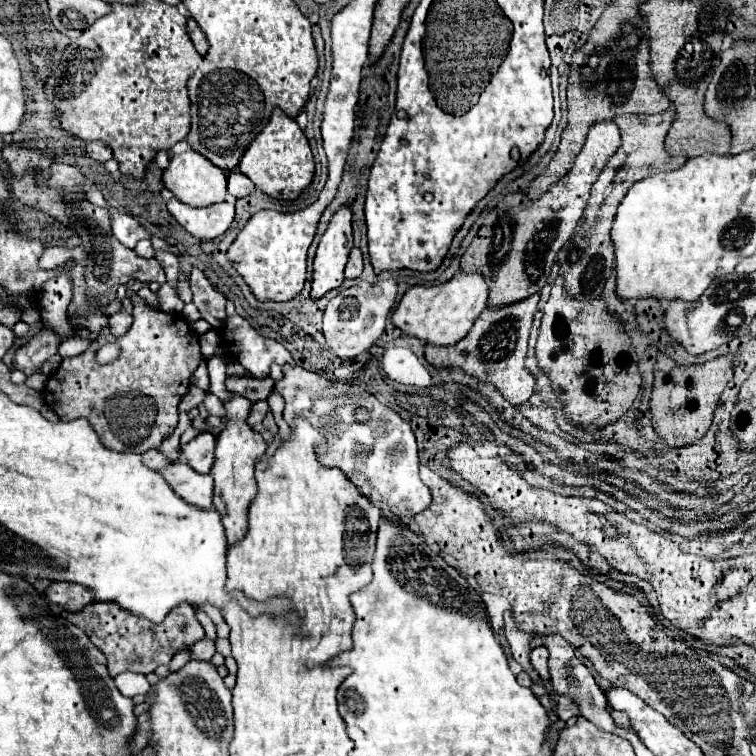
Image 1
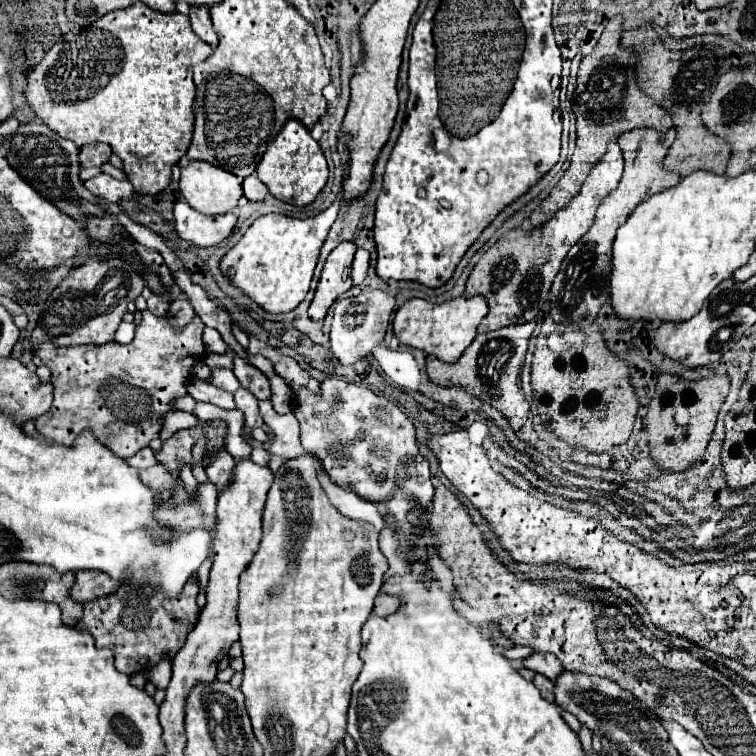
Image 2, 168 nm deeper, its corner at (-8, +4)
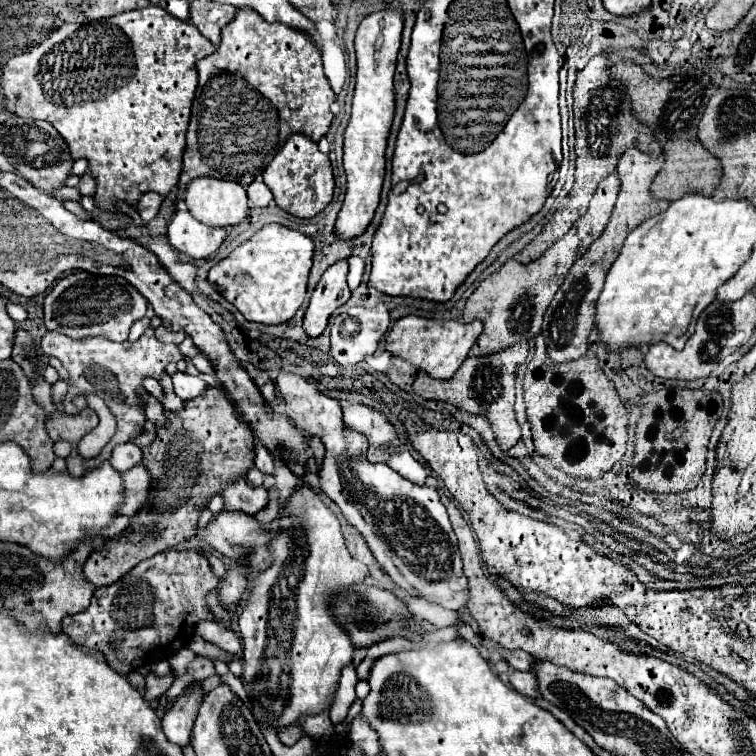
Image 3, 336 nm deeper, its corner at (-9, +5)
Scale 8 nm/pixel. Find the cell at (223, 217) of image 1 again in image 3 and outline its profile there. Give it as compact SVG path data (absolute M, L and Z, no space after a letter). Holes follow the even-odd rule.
M179 210L167 228L167 242L173 250L199 260L211 256L225 240L225 234L225 228L205 226L187 210Z

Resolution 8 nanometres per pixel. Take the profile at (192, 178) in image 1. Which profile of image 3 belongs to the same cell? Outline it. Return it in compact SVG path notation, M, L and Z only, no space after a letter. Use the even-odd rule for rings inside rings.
M197 178L189 184L185 204L193 218L211 228L241 224L247 214L247 192L241 184L217 178Z

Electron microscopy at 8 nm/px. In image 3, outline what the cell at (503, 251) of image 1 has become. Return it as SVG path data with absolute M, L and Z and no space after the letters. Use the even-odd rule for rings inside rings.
M615 174L607 176L599 184L587 214L583 214L575 222L575 226L561 240L557 240L539 260L527 266L519 264L517 260L509 260L499 272L491 274L487 280L481 282L481 286L467 300L461 316L463 322L473 322L473 320L483 322L483 334L469 350L469 356L489 356L489 352L511 348L517 342L529 342L541 332L543 314L549 308L555 292L563 284L565 276L569 274L569 268L575 264L577 258L581 258L581 254L587 252L589 244L593 244L593 240L597 240L597 236L601 236L601 232L605 230L605 224L609 222L609 216L615 206L617 190L619 190L619 178Z

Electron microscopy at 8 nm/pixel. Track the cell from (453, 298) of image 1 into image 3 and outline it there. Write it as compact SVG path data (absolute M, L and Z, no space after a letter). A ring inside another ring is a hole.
M405 316L405 318L397 320L393 330L389 332L389 336L385 340L385 350L391 356L407 360L417 370L427 372L431 378L449 380L459 370L463 360L467 358L467 352L479 338L481 330L483 330L483 324L479 320L475 320L471 324L463 324L459 320L435 322L435 320L427 320L427 318L419 318L419 316Z

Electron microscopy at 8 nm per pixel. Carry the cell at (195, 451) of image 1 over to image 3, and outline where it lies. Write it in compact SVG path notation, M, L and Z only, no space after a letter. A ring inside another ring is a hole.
M245 478L229 484L227 490L223 492L223 498L225 498L225 508L243 512L247 516L257 514L269 502L267 490L263 486L261 488L249 488L247 482L245 482Z

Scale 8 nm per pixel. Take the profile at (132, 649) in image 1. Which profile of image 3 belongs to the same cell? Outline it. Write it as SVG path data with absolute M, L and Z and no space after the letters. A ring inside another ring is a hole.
M167 550L137 564L121 580L97 588L85 612L63 620L63 632L77 646L103 652L111 668L129 674L159 658L167 660L189 644L199 620L213 620L205 598L217 584L219 578L201 552Z

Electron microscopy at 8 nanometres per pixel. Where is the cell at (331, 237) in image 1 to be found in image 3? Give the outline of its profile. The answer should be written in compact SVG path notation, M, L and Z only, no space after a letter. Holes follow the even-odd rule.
M339 260L325 270L317 288L311 294L309 308L303 316L305 332L315 338L321 336L329 316L349 300L351 292L347 288L347 260Z

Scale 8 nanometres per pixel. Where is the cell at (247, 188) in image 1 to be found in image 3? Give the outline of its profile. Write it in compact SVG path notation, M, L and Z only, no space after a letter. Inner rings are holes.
M257 178L255 182L249 184L249 188L247 188L247 196L249 196L251 204L257 206L257 208L263 208L263 206L267 206L267 204L273 200L271 190L265 186L265 182L263 182L261 178Z

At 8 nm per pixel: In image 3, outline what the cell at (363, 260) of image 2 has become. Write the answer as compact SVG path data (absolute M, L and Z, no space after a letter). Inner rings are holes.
M351 256L349 258L349 278L347 278L351 290L355 290L361 284L363 270L365 270L365 262L361 258L357 258L357 256Z

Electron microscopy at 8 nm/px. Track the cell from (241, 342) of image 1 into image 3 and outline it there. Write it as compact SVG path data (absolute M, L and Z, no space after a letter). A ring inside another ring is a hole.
M281 372L275 382L285 400L287 416L291 416L299 428L319 436L325 444L327 452L319 472L321 490L341 508L345 520L359 530L383 572L411 596L427 598L457 612L465 608L469 600L467 576L463 574L457 536L437 488L427 484L417 486L387 464L367 462L365 448L369 448L369 442L365 436L345 428L341 406L323 396L305 378Z

